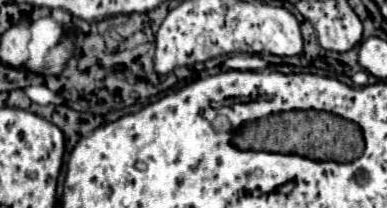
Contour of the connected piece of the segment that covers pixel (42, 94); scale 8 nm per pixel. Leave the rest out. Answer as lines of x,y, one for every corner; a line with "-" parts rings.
25,87
23,91
25,91
25,95
27,95
31,101
35,101
35,103
39,105
61,105
64,103
64,99
61,95
51,93
47,87

